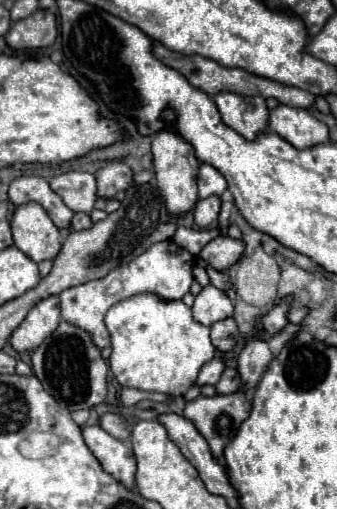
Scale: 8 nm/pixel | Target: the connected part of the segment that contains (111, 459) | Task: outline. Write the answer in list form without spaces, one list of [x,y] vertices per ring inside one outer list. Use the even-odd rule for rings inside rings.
[[[100,426],[82,428],[82,438],[108,474],[112,474],[126,488],[134,488],[136,460],[134,460],[130,444],[110,436]]]

